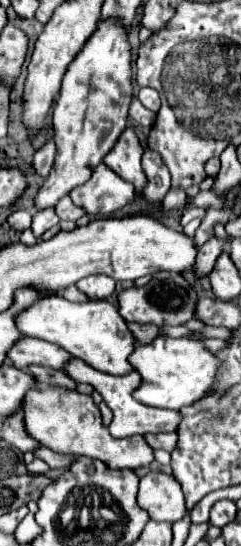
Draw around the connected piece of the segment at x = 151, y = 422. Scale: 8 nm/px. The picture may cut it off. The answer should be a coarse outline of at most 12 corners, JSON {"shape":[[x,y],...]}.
{"shape":[[84,360],[64,368],[88,382],[112,408],[110,434],[176,432],[178,410],[150,408],[134,400],[140,374],[110,376]]}

